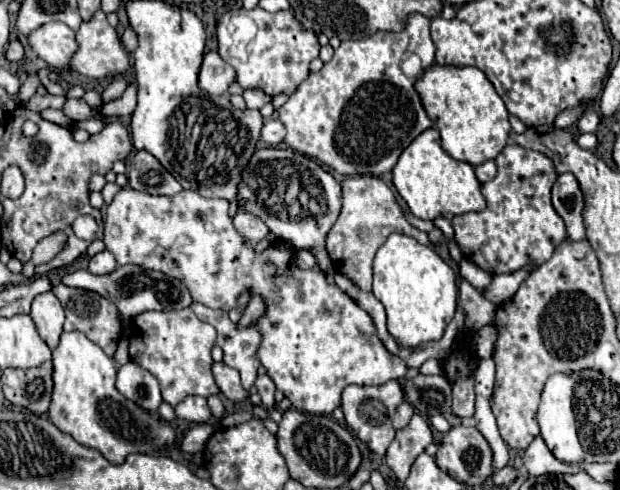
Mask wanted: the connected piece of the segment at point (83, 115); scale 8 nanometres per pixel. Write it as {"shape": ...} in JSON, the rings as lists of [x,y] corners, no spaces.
{"shape":[[[66,98],[64,106],[62,106],[62,112],[64,112],[70,120],[74,120],[74,122],[78,122],[78,120],[88,120],[88,118],[92,116],[92,108],[90,108],[84,100],[72,100],[72,98]]]}

